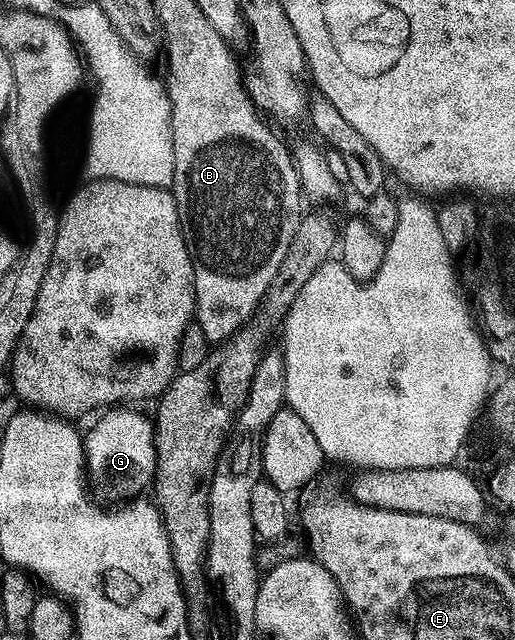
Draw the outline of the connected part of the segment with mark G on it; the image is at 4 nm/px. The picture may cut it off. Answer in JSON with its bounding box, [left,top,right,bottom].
[84,407,156,503]

